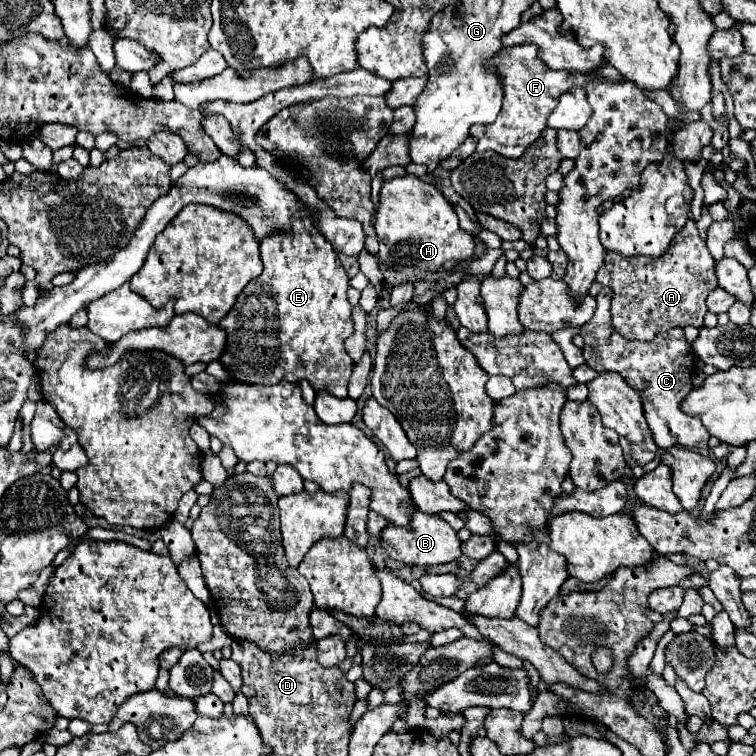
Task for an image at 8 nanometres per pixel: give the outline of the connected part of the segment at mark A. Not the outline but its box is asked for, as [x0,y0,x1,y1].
[597,219,717,341]

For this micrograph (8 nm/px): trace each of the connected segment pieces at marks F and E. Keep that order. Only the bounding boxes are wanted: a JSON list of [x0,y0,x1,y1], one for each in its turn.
[[471,45,583,157],[219,215,353,399]]

